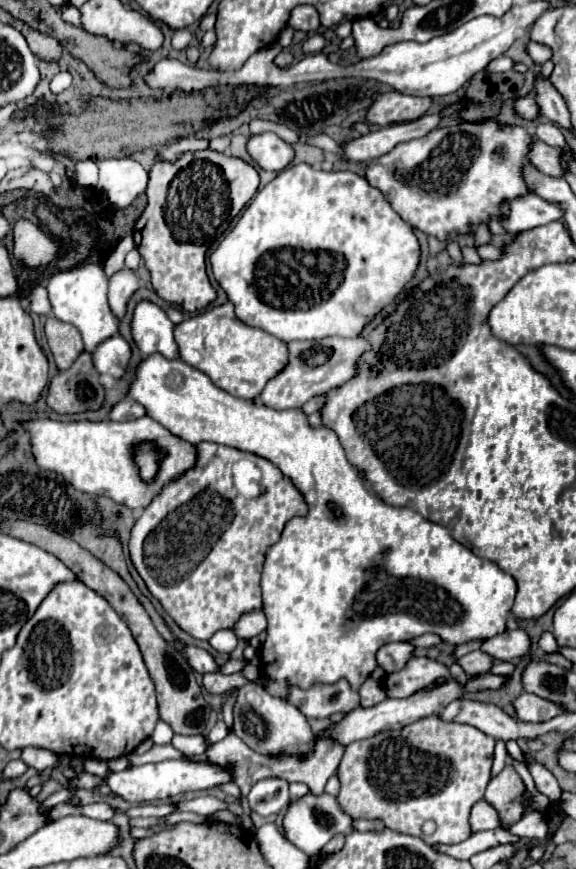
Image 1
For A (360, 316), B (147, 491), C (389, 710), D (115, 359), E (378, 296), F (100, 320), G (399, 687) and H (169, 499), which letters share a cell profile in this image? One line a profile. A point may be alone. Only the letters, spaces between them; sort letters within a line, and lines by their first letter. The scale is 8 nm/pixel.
A E
B
C
D
F
G
H

